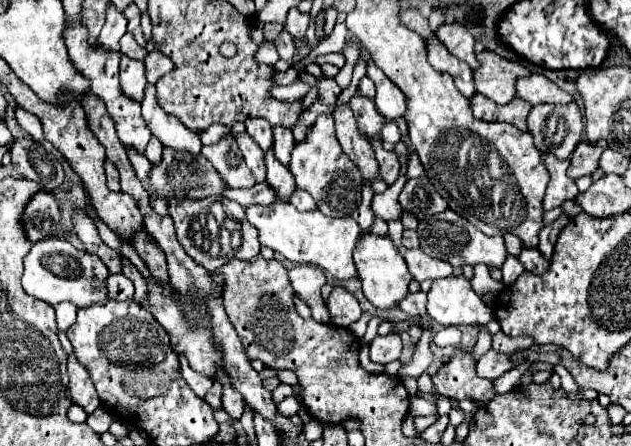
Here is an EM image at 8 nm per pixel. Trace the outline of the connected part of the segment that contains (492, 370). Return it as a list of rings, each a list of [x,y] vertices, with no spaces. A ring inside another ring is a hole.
[[[489,349],[487,353],[483,353],[483,357],[477,361],[477,375],[481,375],[483,379],[497,379],[503,373],[519,367],[521,363],[511,361],[509,355],[503,355],[495,349]]]

